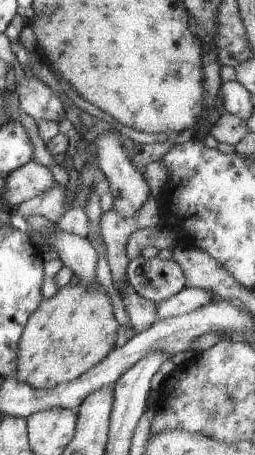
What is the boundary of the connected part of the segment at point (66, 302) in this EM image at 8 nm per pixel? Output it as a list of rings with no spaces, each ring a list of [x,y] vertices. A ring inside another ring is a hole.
[[[100,283],[63,286],[28,318],[18,343],[16,378],[35,389],[51,389],[74,380],[114,350],[118,329],[112,299]]]

